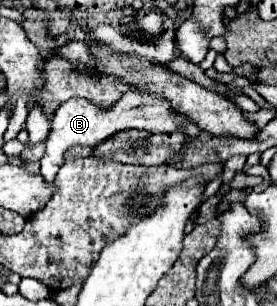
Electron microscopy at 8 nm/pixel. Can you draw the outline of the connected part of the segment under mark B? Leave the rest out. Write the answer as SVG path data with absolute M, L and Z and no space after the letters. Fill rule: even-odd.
M132 89L124 91L124 97L110 109L98 109L86 99L70 99L60 105L52 119L52 131L46 141L46 153L42 157L41 175L44 175L46 183L52 183L58 169L64 165L64 151L72 145L96 145L108 139L108 135L114 135L116 131L124 129L144 129L152 133L172 133L182 131L182 121L188 121L186 117L174 113L166 99L160 99L156 95L140 95Z

